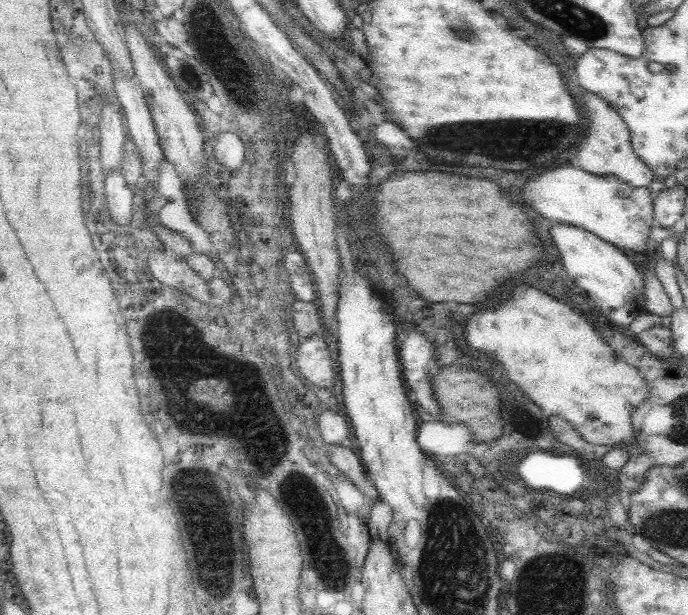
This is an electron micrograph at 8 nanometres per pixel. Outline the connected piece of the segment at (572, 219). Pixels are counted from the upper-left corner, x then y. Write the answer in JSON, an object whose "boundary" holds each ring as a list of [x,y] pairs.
{"boundary":[[[573,164],[553,168],[529,180],[523,186],[523,198],[529,208],[549,222],[577,226],[585,232],[613,244],[624,253],[645,254],[645,241],[653,224],[652,192],[635,188],[611,176],[596,176],[575,168]]]}

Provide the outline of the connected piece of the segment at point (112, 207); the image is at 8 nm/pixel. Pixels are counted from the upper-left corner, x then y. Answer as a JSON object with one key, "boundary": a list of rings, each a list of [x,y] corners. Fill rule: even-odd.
{"boundary":[[[120,168],[110,170],[110,174],[105,176],[105,200],[107,200],[107,210],[109,216],[115,224],[125,226],[131,218],[131,206],[133,206],[133,194],[127,188],[125,180],[121,175]]]}

